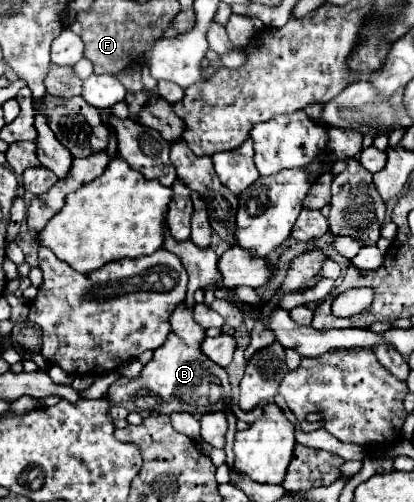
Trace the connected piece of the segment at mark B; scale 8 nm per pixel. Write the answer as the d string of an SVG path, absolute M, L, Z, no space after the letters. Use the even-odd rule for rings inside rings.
M180 303L176 307L176 311L172 313L170 325L172 325L172 331L170 331L168 339L164 341L164 345L160 349L154 351L154 357L144 365L140 377L138 379L120 377L118 381L114 381L108 387L106 401L110 405L124 407L128 413L136 411L142 417L148 417L152 413L164 413L164 415L190 413L196 419L200 419L200 417L204 417L204 413L216 413L216 411L224 411L224 409L230 409L234 413L238 407L232 401L232 387L230 387L228 375L220 365L212 363L208 357L204 357L200 353L200 343L206 335L204 335L204 329L192 319L192 311L186 309L184 303ZM140 391L156 393L156 395L146 397L148 409L140 409L136 405L136 399L146 395Z

